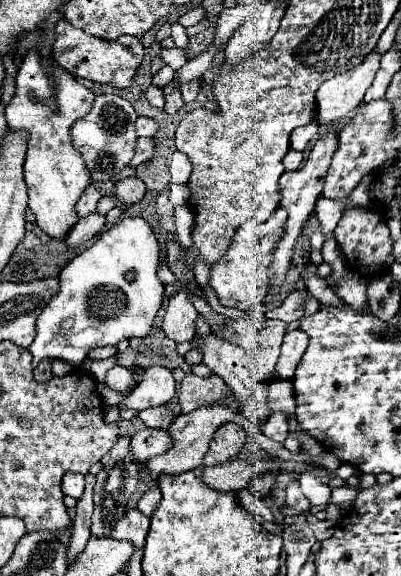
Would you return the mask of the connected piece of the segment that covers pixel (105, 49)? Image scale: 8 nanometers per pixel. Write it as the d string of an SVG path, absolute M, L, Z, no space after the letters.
M65 17L55 25L55 43L53 43L53 59L59 67L69 71L75 77L85 77L97 83L109 83L113 87L129 87L137 67L143 61L143 45L137 37L123 35L115 41L105 41L99 37L89 37L83 29L73 27Z

